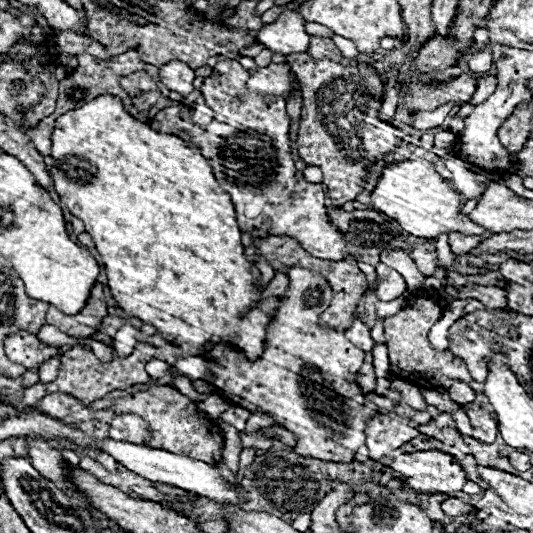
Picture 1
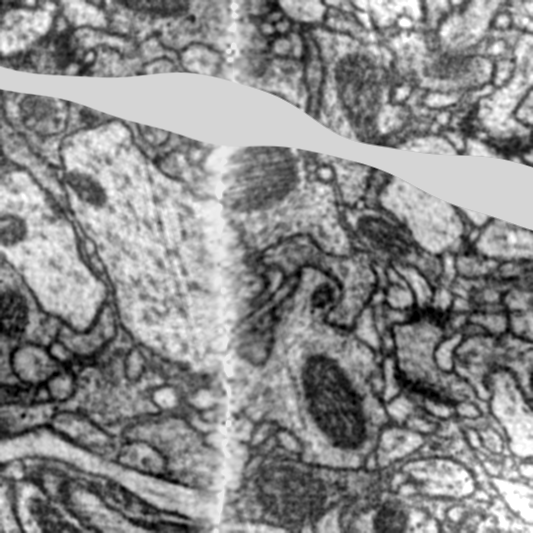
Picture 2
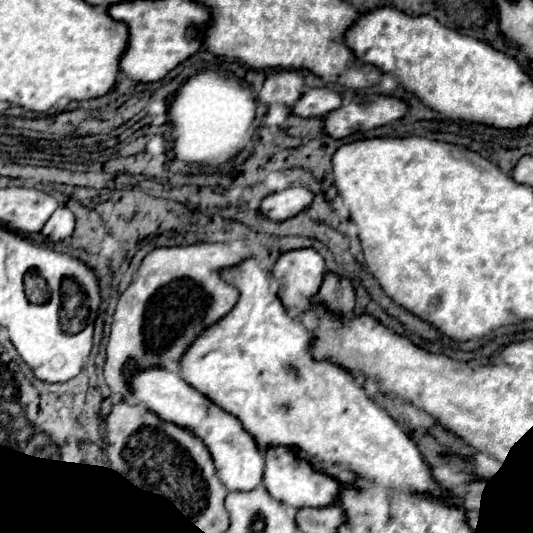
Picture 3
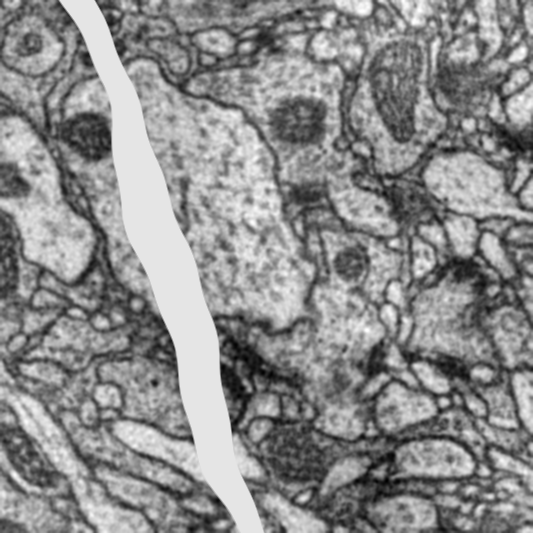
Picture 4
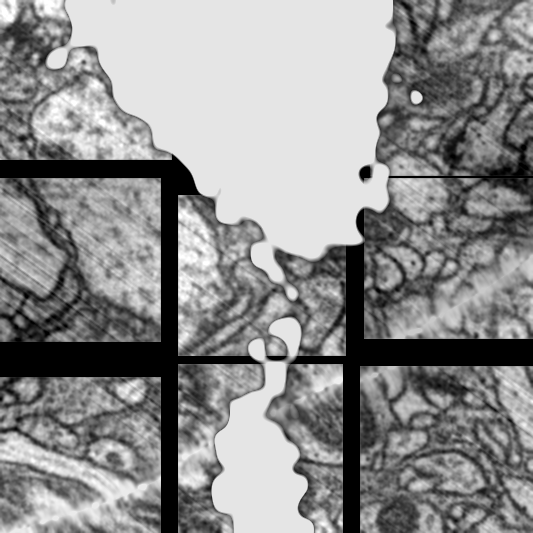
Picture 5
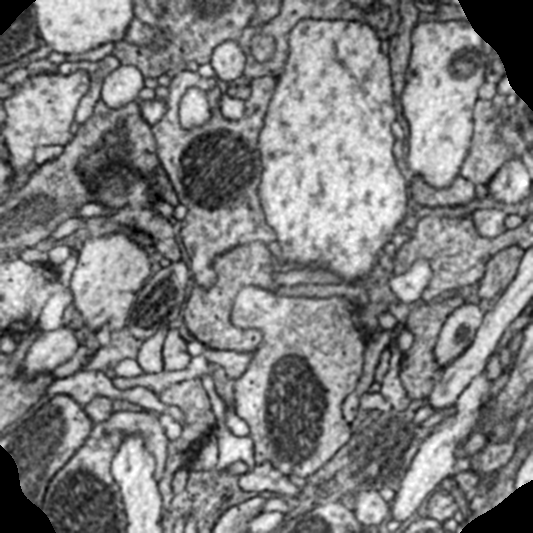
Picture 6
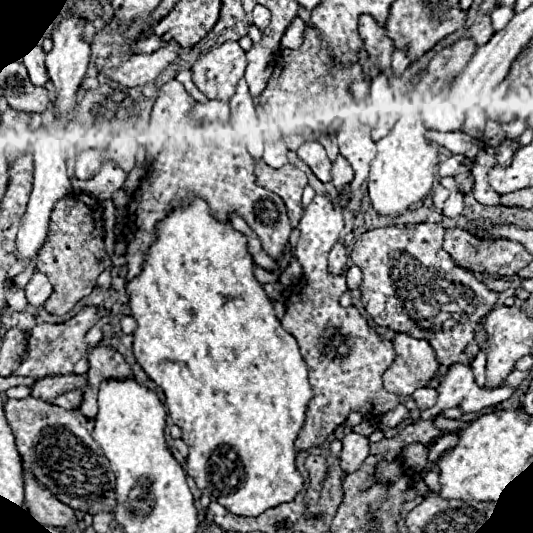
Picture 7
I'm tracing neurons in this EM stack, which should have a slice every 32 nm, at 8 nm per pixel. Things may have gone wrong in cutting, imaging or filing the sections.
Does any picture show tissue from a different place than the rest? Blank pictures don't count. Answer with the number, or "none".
3

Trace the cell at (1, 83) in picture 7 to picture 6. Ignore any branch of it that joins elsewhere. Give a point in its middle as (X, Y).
(442, 506)

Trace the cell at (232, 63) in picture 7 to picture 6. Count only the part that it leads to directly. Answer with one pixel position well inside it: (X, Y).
(265, 477)

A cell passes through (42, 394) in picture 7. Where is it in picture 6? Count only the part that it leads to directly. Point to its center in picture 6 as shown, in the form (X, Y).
(512, 186)

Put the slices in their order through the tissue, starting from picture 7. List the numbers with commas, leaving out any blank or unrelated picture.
7, 4, 1, 2, 5, 6

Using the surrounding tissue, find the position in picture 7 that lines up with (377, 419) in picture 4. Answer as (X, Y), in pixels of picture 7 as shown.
(194, 82)

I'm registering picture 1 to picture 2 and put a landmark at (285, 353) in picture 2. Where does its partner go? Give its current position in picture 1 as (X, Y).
(275, 352)

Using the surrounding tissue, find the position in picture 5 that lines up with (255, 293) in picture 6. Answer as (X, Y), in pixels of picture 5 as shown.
(270, 304)

